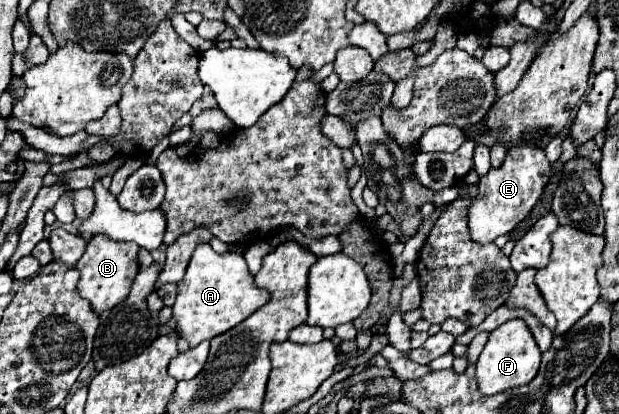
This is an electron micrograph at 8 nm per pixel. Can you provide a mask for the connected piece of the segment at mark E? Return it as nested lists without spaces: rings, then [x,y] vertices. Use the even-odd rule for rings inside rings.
[[[522,143],[508,149],[504,163],[498,169],[490,169],[478,181],[478,195],[468,207],[468,231],[476,243],[492,243],[500,235],[508,235],[536,205],[544,185],[552,175],[550,163],[542,149],[534,143]]]

